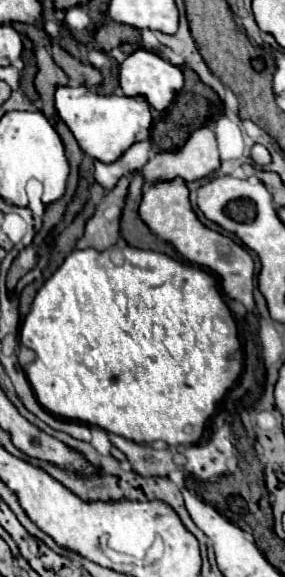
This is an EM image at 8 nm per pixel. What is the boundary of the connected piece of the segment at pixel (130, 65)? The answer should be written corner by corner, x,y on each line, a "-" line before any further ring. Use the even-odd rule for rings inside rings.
146,49
134,51
120,65
120,87
122,87
124,95
126,97
142,95
150,103
150,107
156,109
156,111
164,111
172,103
176,93
182,89
182,85
184,85
182,71
176,65
168,63
166,59
162,59
160,55
156,55
152,51
146,51

